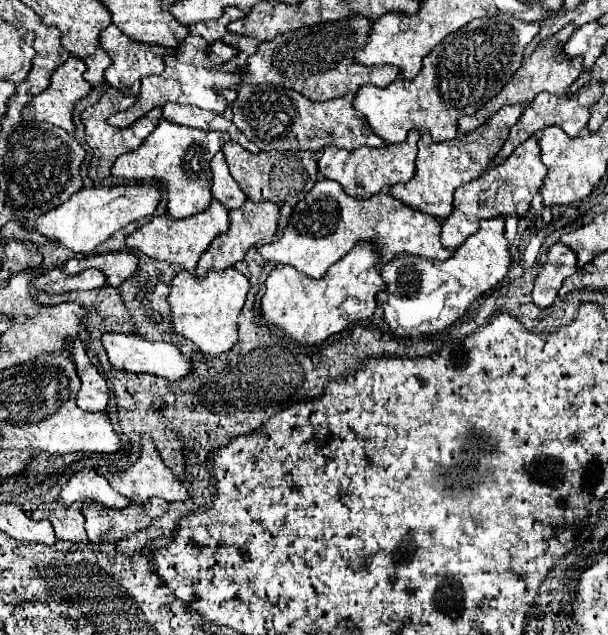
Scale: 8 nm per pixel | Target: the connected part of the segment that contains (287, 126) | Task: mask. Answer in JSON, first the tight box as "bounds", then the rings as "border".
{"bounds":[232,84,386,150],"border":[[[238,84],[234,88],[238,92],[232,102],[232,122],[246,134],[250,142],[260,146],[260,150],[322,150],[326,146],[340,146],[348,150],[356,150],[362,146],[382,148],[386,142],[374,134],[366,118],[352,106],[356,92],[346,94],[342,98],[312,102],[300,92],[272,86],[272,84]]]}

